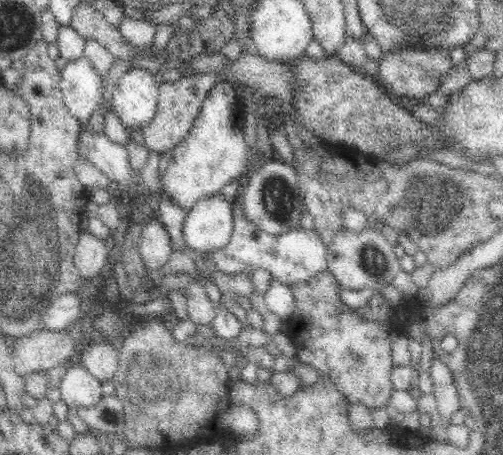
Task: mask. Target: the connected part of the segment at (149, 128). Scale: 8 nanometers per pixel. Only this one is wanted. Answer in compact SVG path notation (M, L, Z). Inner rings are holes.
M215 74L204 76L179 76L169 77L165 82L158 84L157 107L149 121L141 128L145 139L145 147L160 154L171 151L184 140L189 128L197 118L202 101L208 96L212 86L222 82Z

